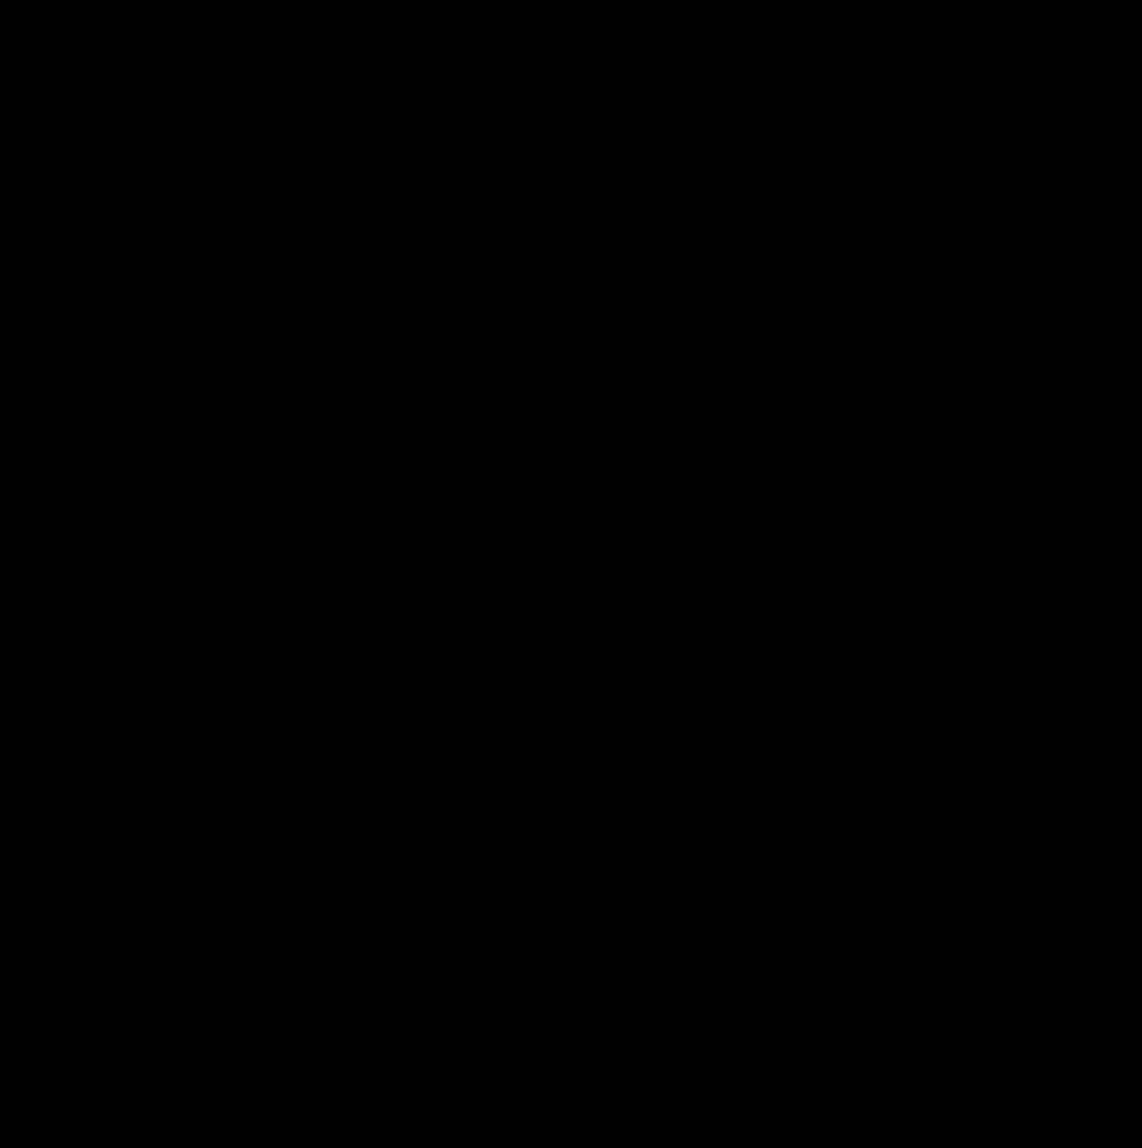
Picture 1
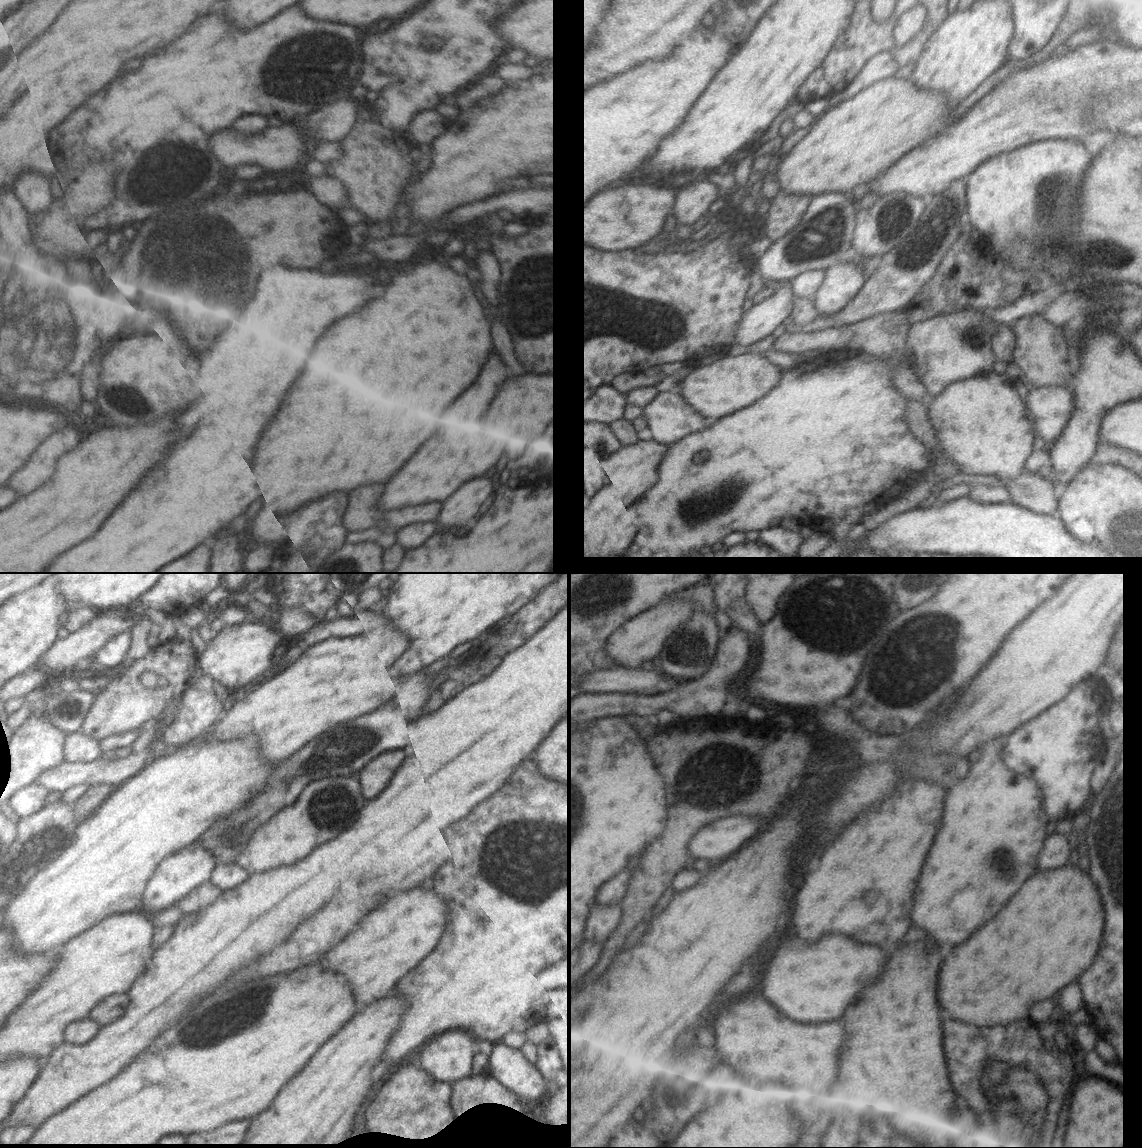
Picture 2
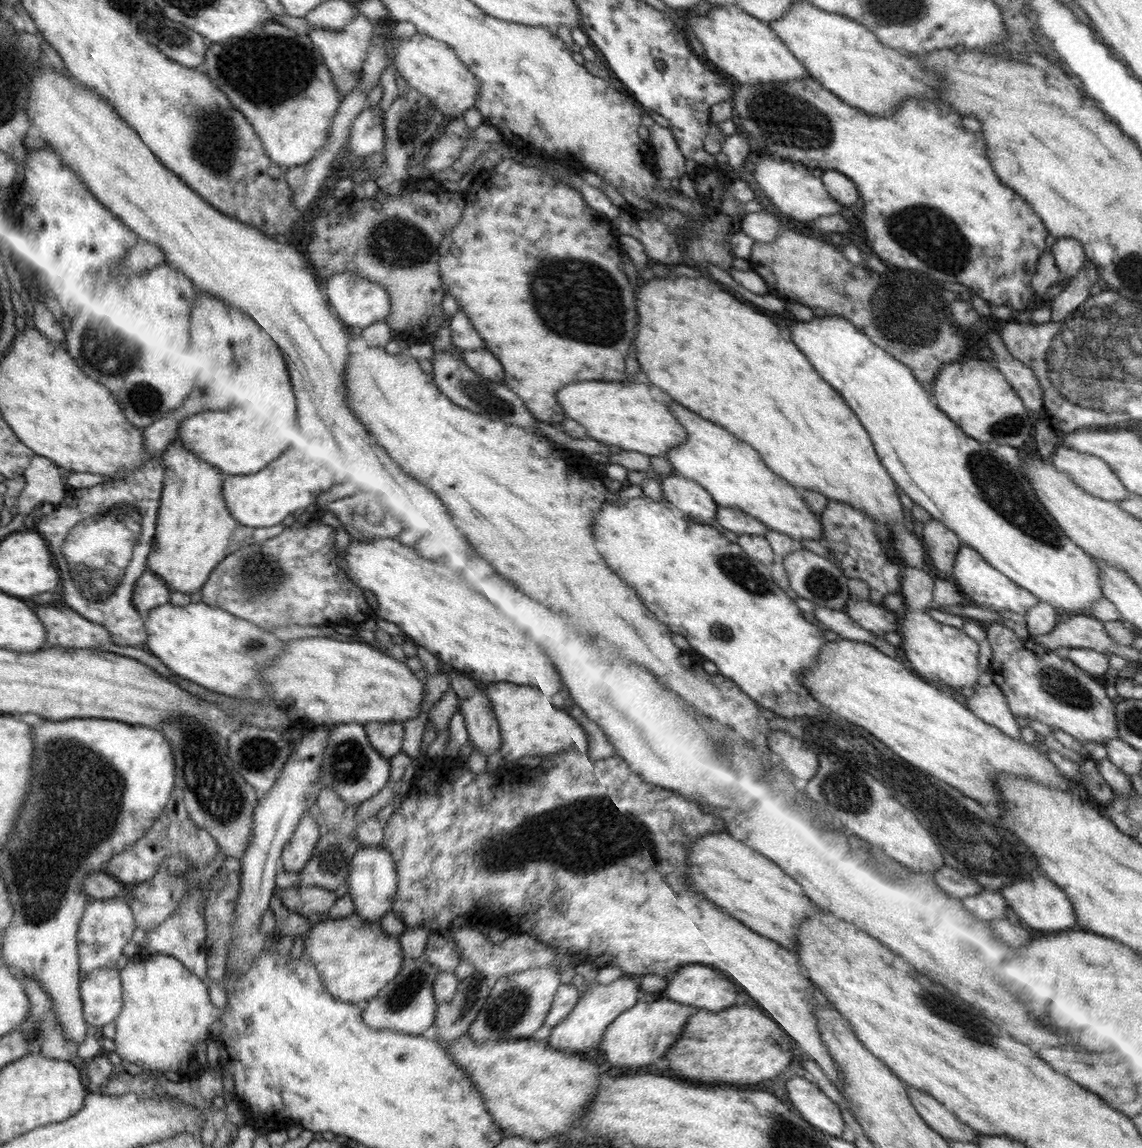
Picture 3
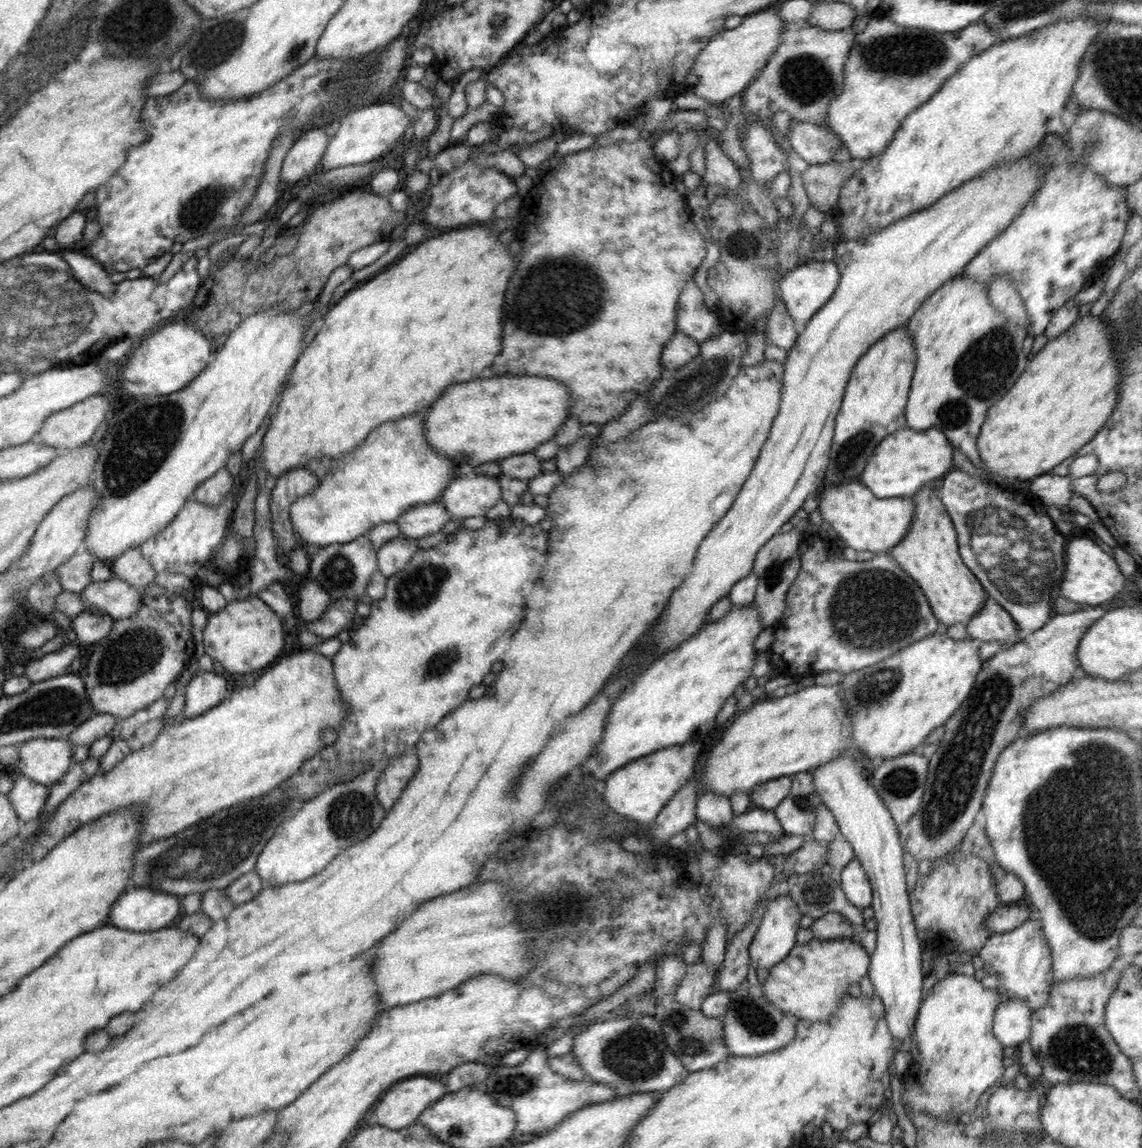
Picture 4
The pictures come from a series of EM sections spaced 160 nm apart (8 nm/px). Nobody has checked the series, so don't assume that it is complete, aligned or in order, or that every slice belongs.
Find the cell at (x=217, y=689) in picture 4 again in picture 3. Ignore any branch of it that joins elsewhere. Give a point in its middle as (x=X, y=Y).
(x=991, y=706)

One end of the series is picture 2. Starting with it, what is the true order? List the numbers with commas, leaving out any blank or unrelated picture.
2, 3, 4

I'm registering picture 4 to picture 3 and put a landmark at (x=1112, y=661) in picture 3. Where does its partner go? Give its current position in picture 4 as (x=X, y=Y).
(x=67, y=634)

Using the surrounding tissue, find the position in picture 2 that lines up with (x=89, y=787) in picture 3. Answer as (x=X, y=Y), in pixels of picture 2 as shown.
(x=1060, y=216)

